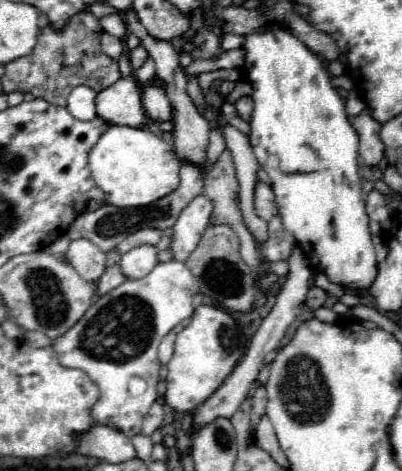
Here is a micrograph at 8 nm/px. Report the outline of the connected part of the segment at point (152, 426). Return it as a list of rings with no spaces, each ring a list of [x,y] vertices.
[[[155,402],[155,404],[151,406],[151,410],[149,410],[149,414],[145,416],[145,422],[143,422],[143,430],[141,430],[141,434],[151,436],[157,428],[161,428],[161,424],[163,424],[163,406],[161,406],[159,402]]]

